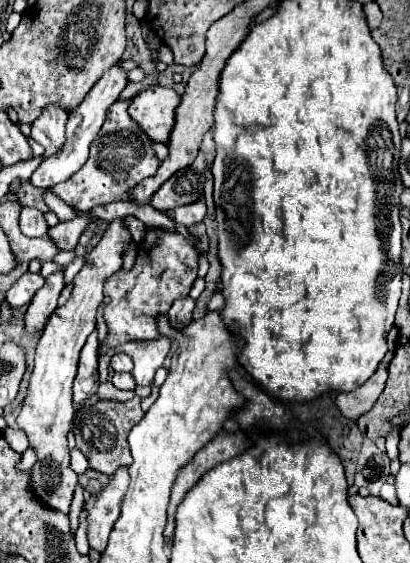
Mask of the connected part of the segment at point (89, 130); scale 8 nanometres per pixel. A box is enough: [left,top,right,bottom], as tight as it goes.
[30,63,128,189]

